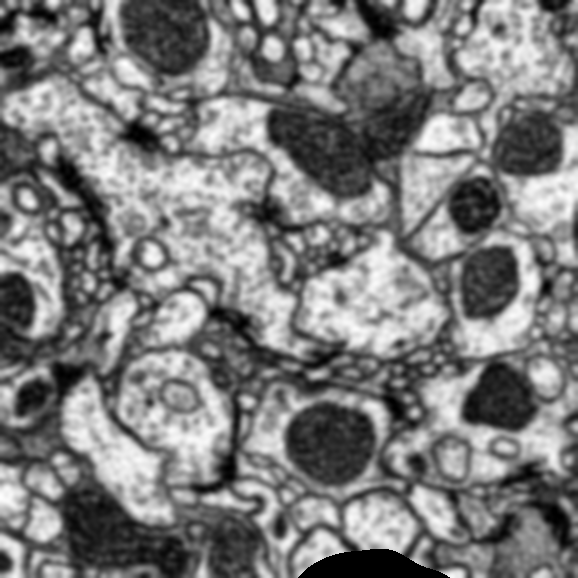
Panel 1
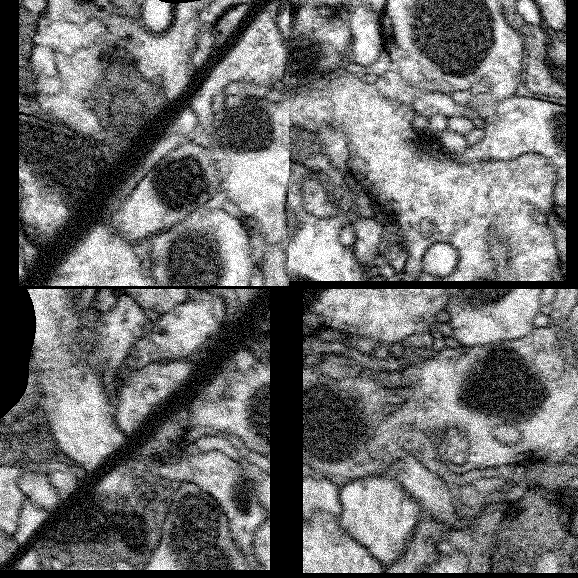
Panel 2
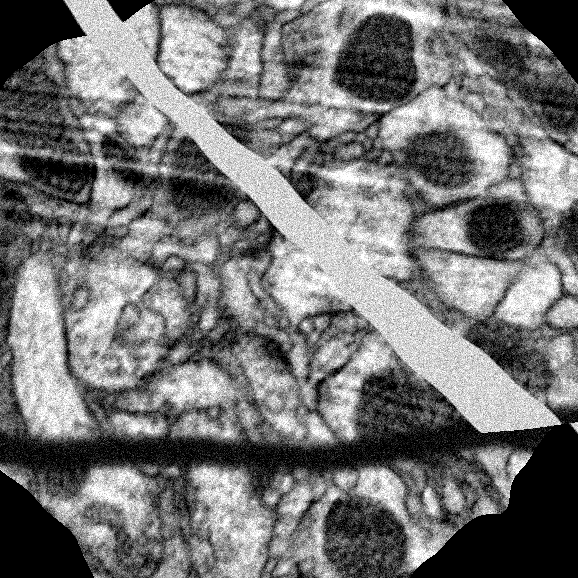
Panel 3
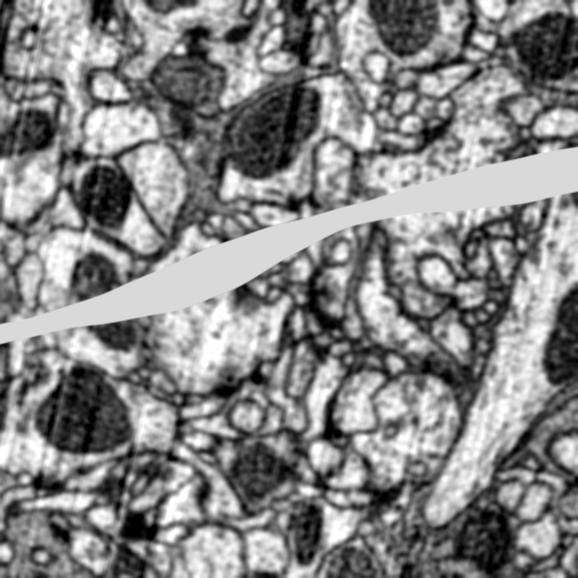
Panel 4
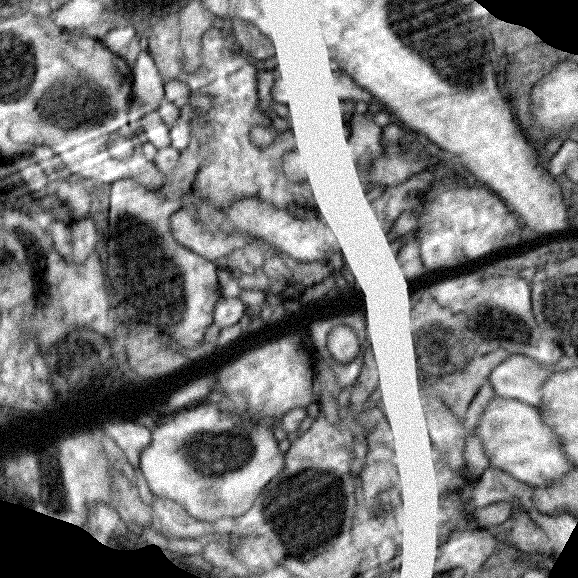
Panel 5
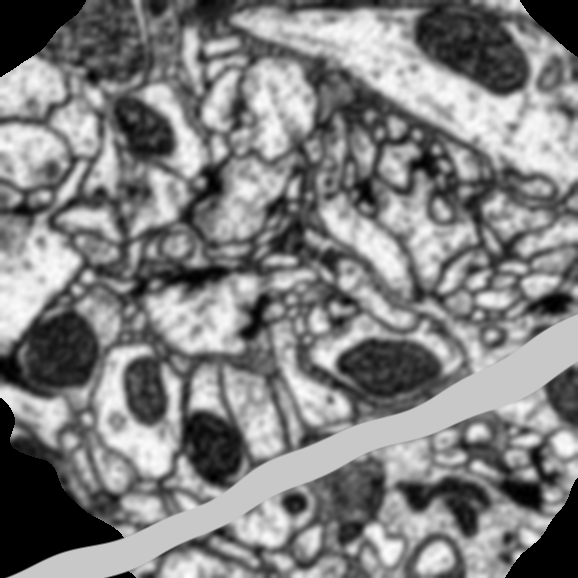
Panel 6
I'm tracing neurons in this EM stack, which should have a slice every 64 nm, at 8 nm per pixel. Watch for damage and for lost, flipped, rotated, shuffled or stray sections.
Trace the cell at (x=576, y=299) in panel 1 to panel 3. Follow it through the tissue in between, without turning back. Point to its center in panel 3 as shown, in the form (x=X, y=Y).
(x=474, y=64)

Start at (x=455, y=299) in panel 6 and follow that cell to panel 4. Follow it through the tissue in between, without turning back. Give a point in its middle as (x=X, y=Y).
(x=384, y=120)

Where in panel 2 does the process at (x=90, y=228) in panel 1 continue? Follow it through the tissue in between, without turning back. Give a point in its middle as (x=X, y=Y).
(x=391, y=236)

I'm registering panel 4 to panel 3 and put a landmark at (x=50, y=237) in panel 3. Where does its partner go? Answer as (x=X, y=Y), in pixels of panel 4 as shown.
(x=406, y=533)

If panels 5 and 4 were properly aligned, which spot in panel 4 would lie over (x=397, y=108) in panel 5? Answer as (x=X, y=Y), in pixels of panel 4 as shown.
(x=505, y=315)

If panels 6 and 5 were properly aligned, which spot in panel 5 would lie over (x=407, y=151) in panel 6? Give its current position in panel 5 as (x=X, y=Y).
(x=367, y=136)

